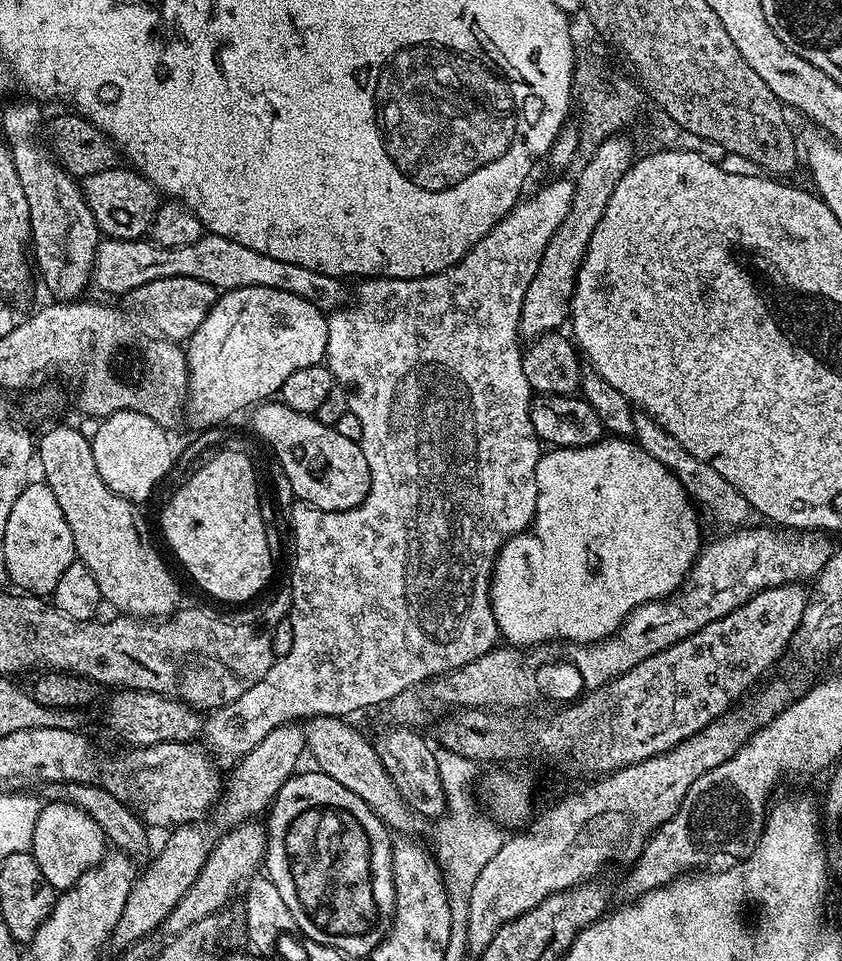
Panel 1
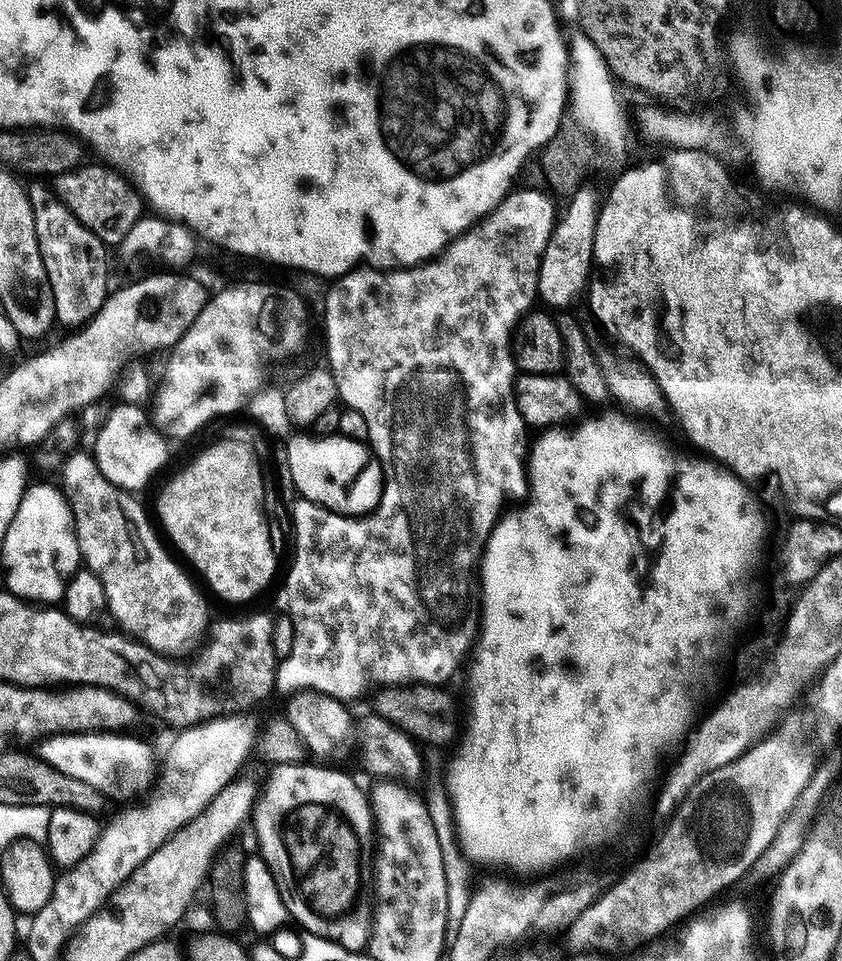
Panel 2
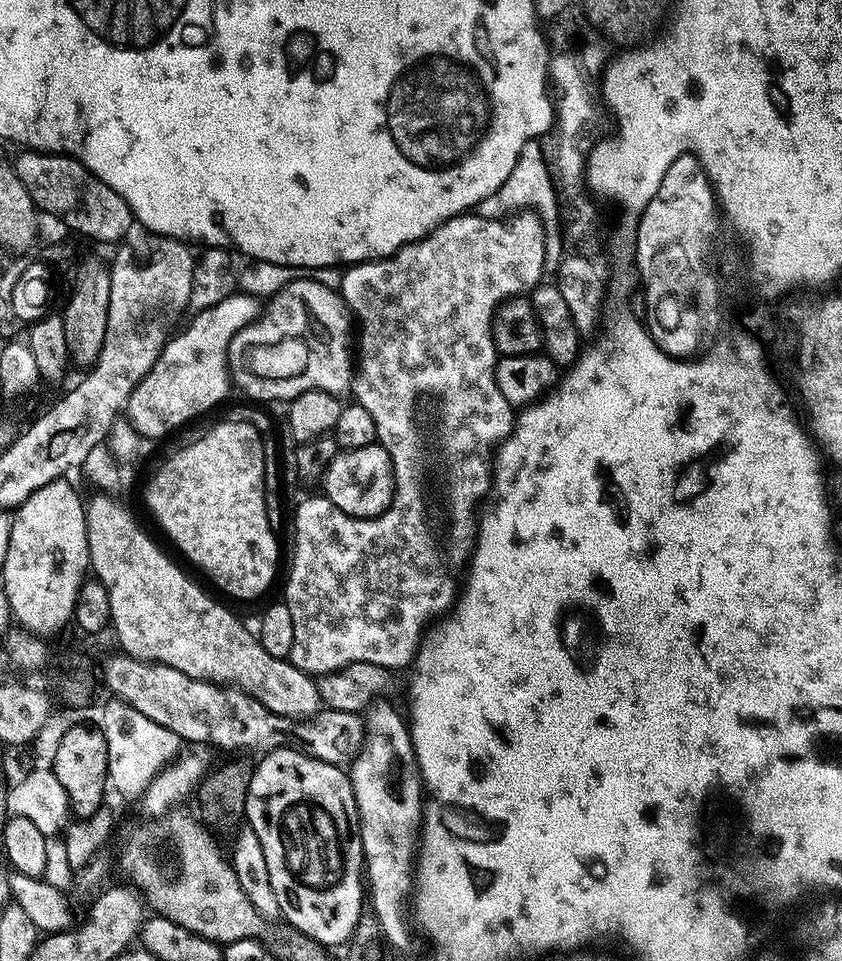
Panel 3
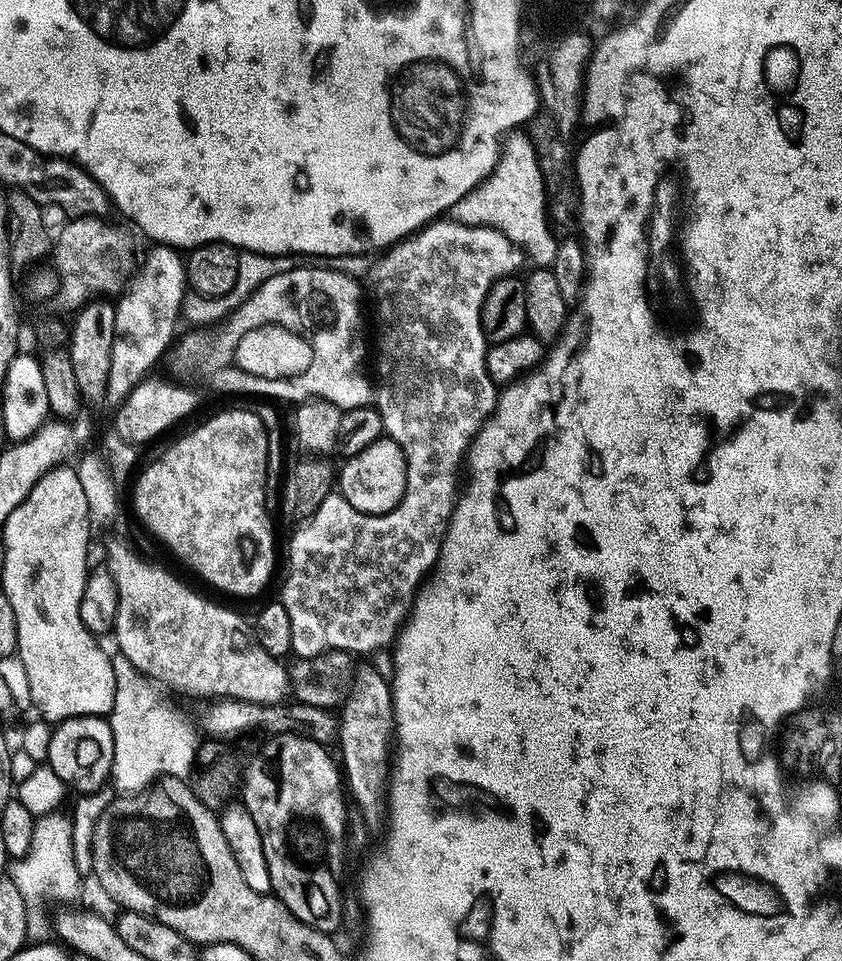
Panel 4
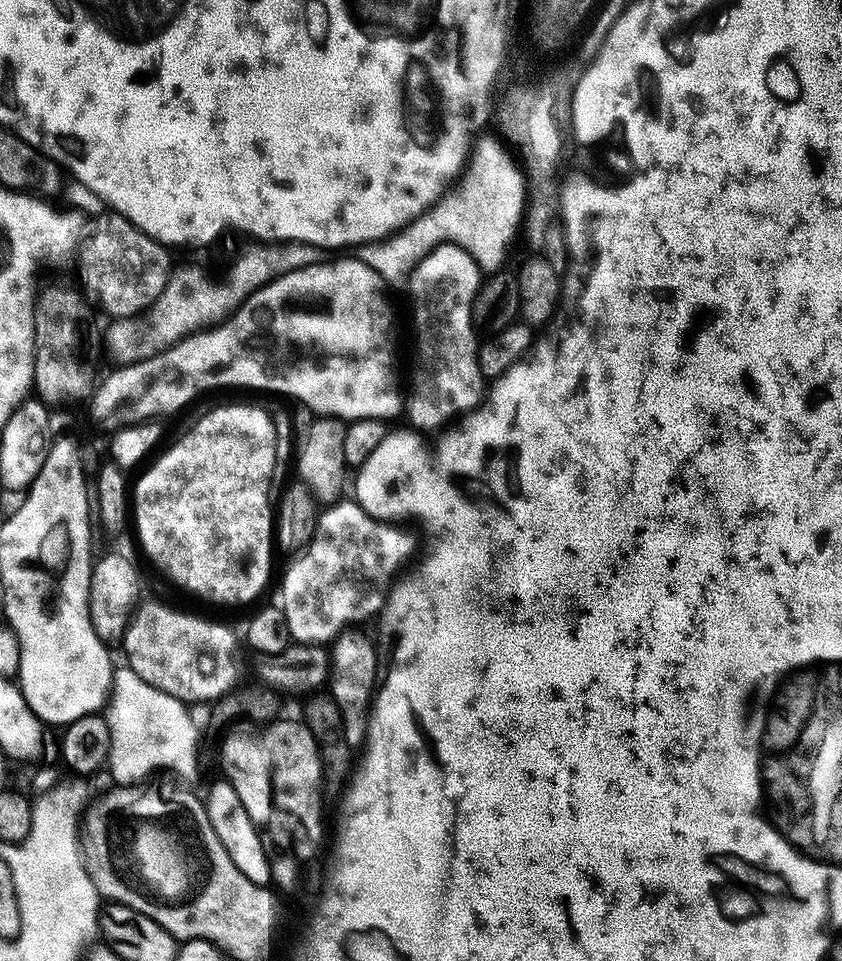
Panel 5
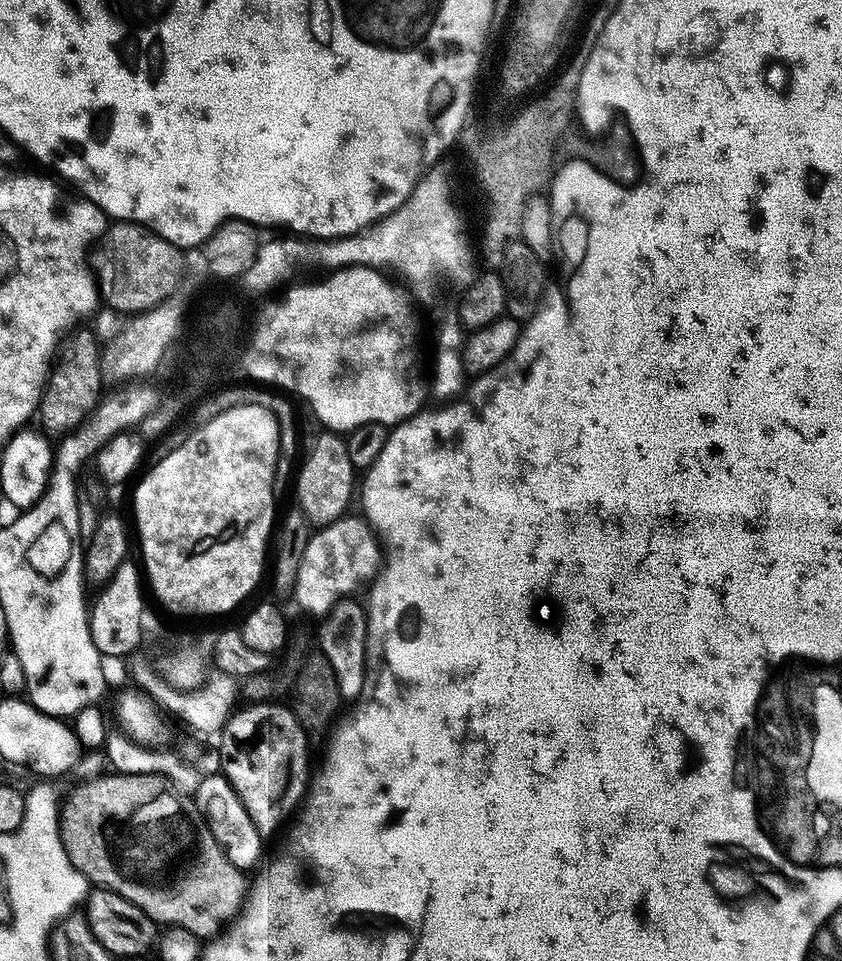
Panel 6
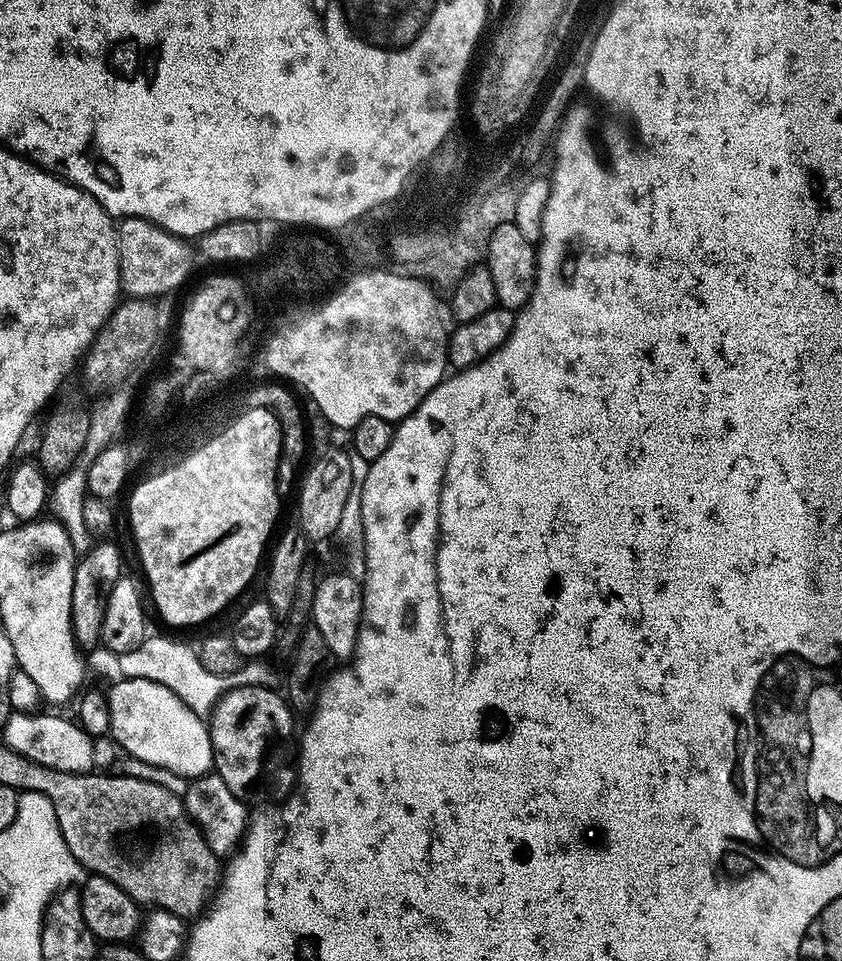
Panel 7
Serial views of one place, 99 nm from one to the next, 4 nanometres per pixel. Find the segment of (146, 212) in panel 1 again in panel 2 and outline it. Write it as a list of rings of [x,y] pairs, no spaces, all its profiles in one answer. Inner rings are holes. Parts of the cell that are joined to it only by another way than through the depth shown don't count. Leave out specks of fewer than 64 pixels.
[[[81,163],[79,167],[68,172],[59,172],[51,181],[50,187],[58,199],[90,230],[105,246],[118,246],[126,234],[130,234],[130,226],[138,222],[142,215],[142,197],[129,181],[114,168],[103,163]]]

